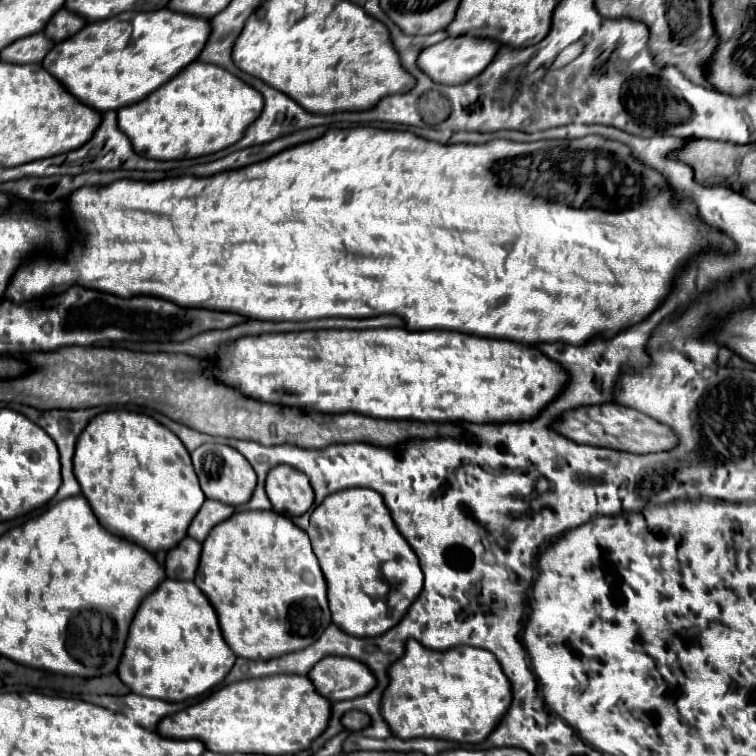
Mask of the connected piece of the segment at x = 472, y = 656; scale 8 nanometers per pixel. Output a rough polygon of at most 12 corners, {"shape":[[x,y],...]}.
{"shape":[[408,640],[380,712],[392,736],[478,744],[512,700],[482,648]]}

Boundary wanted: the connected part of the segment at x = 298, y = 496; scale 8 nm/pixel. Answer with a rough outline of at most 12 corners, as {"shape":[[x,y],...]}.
{"shape":[[292,466],[268,472],[266,494],[284,516],[310,510],[314,490]]}

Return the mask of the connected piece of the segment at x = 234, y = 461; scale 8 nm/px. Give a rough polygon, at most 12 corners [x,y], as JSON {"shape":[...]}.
{"shape":[[202,444],[192,464],[206,498],[240,506],[256,472],[236,448]]}

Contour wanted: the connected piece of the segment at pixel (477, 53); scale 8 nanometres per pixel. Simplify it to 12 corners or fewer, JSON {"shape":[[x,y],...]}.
{"shape":[[468,36],[424,48],[416,64],[436,84],[464,84],[496,42]]}

